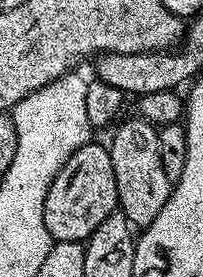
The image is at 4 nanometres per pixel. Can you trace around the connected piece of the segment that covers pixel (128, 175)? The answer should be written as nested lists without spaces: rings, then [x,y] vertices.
[[[133,115],[129,121],[122,121],[115,126],[116,134],[113,135],[108,145],[108,154],[114,163],[114,179],[118,183],[118,199],[120,200],[118,209],[126,215],[126,219],[133,227],[143,231],[150,223],[154,223],[154,219],[158,219],[158,211],[166,207],[174,182],[166,179],[166,171],[162,168],[162,155],[158,155],[159,128],[151,125],[139,115]]]

